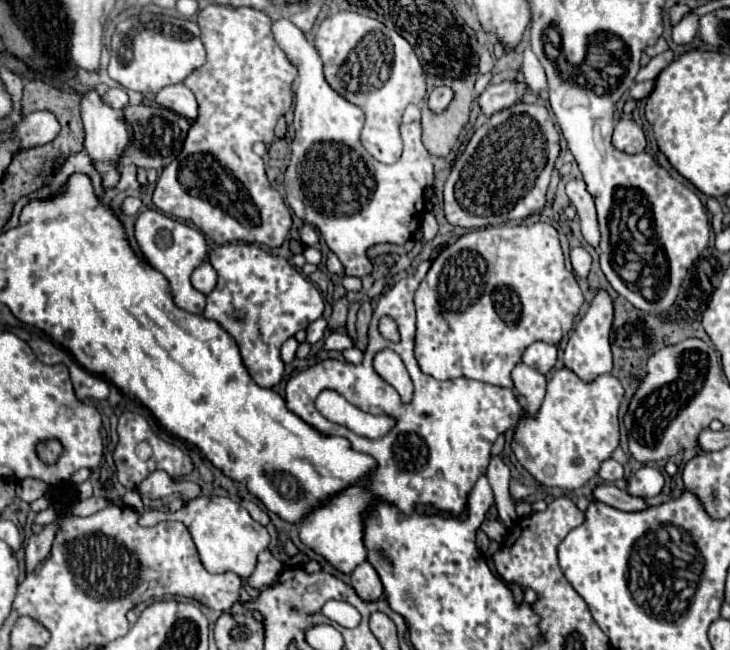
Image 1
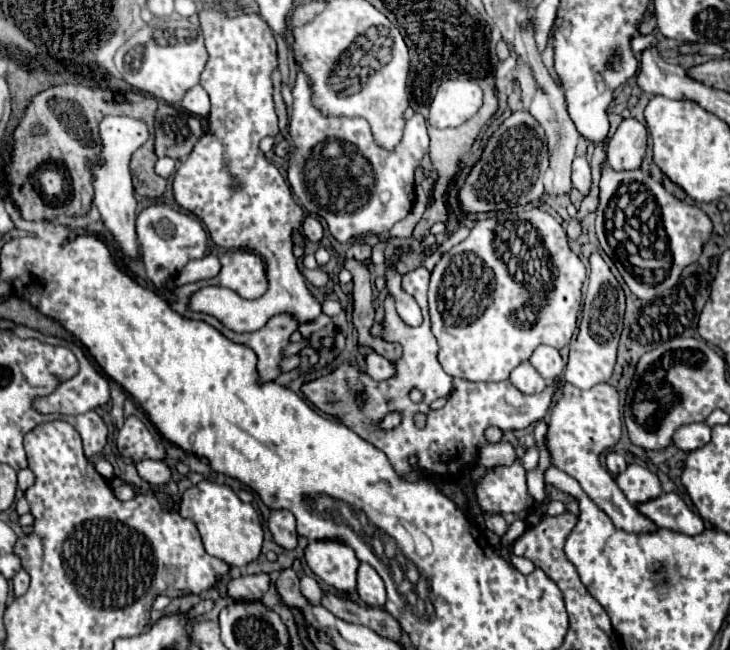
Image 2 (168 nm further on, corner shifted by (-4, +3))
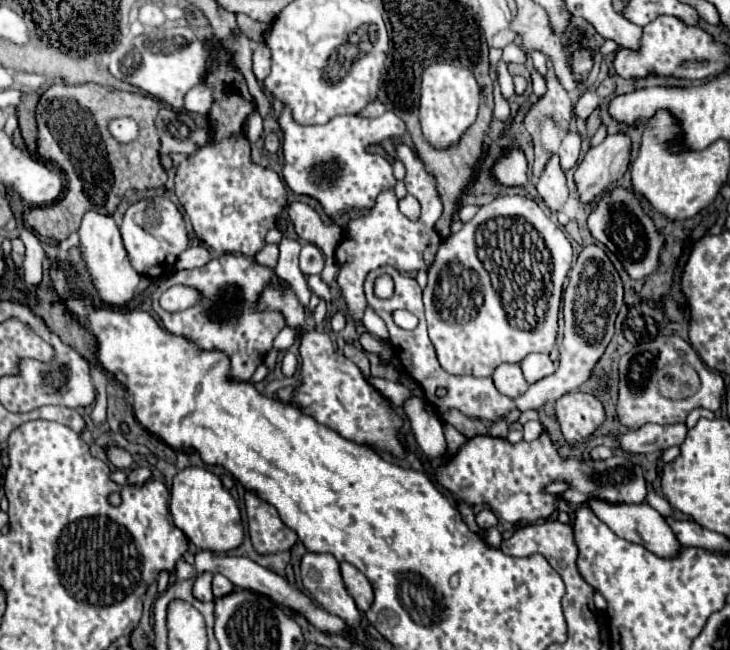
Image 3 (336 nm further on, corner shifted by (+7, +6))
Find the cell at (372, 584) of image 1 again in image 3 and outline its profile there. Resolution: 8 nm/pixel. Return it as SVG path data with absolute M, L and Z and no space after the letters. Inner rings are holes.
M340 563L340 571L342 571L342 579L344 579L348 593L356 601L356 607L360 611L368 611L372 605L372 585L368 577L350 563Z

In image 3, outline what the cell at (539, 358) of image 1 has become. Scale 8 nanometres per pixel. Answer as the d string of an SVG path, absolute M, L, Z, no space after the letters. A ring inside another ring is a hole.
M530 353L520 363L524 377L528 383L536 383L538 379L554 373L554 363L546 353Z

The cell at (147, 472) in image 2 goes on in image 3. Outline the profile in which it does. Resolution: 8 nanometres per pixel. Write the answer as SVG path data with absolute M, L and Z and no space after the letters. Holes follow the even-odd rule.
M110 447L110 449L106 449L106 453L108 453L110 463L112 463L114 467L122 469L122 471L130 469L130 467L132 467L132 463L134 463L134 461L132 461L132 457L130 457L130 453L128 453L128 451L124 451L124 449Z

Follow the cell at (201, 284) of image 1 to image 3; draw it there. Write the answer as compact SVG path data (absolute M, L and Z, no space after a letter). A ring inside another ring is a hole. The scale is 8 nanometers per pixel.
M196 245L196 247L188 247L176 261L176 269L196 269L196 267L204 267L210 261L210 253L206 247Z

